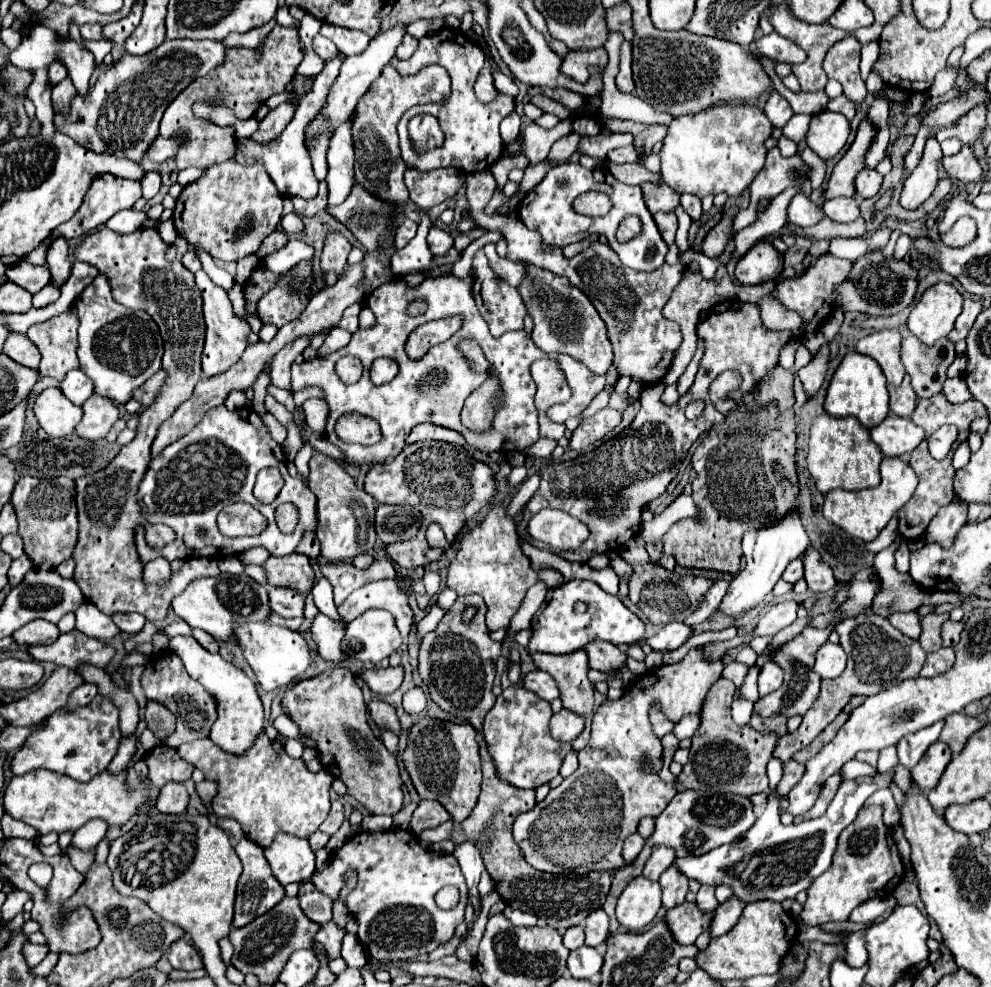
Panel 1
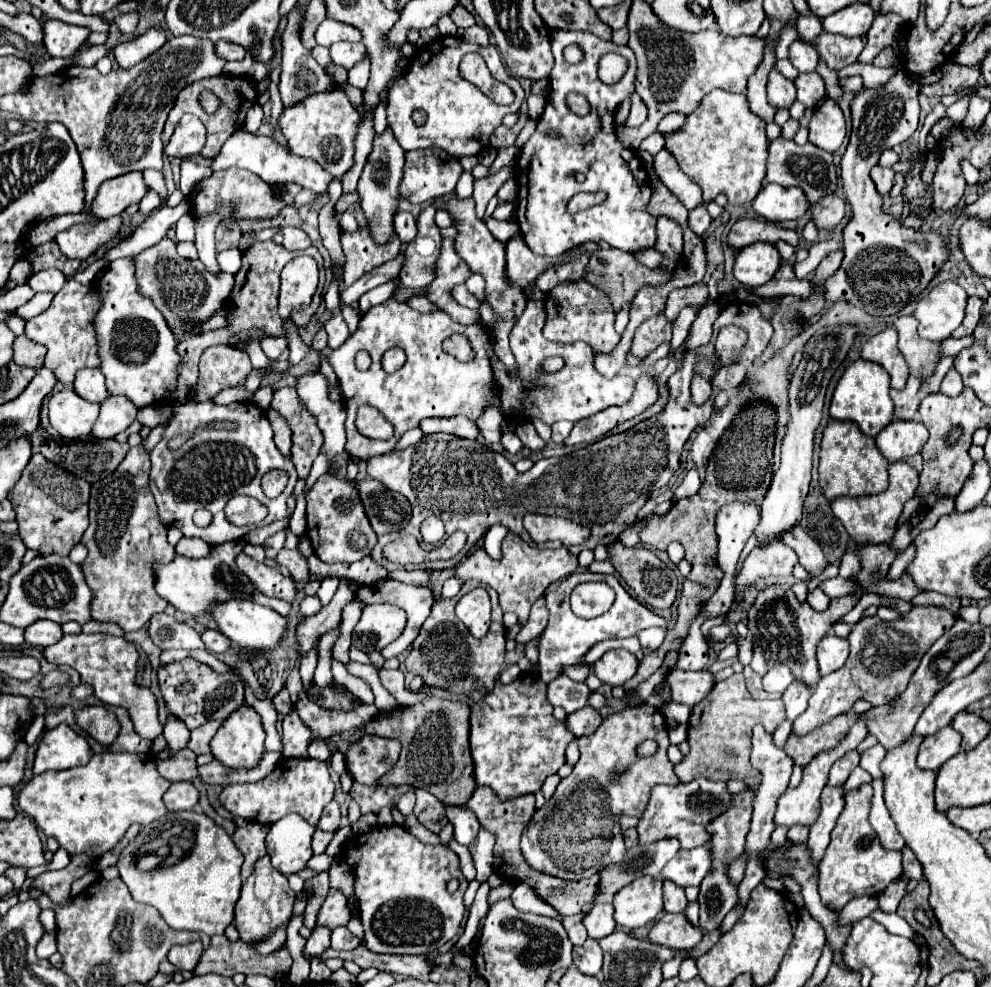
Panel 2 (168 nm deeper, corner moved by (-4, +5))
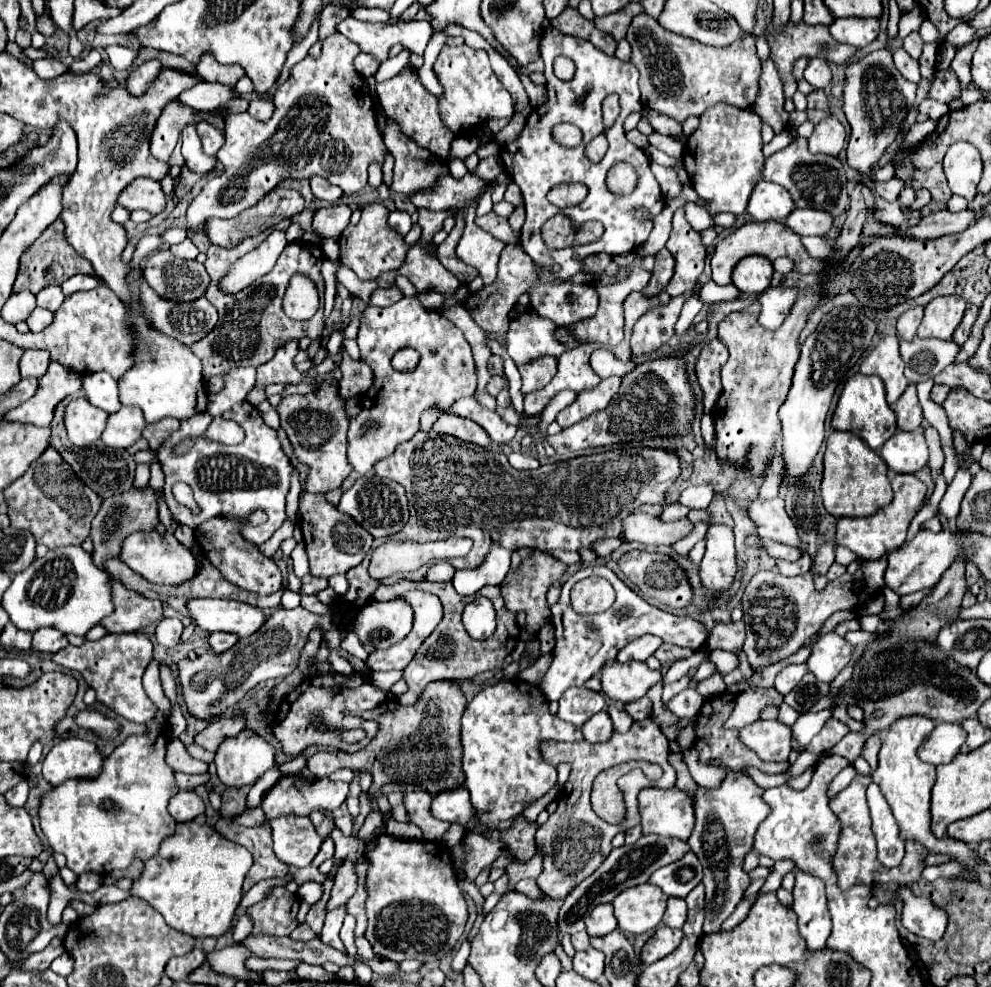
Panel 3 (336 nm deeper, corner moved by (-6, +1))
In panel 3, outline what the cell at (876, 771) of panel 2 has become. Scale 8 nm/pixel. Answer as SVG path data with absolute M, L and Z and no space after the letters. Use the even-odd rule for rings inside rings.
M875 733L875 735L871 735L867 739L867 743L865 743L863 751L861 751L861 755L871 765L871 769L877 769L877 751L879 751L879 747L881 747L881 737Z

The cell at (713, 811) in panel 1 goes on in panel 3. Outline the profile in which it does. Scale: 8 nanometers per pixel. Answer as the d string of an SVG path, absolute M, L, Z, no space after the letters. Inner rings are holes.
M643 789L639 793L643 833L657 833L687 841L693 831L693 801L677 789Z

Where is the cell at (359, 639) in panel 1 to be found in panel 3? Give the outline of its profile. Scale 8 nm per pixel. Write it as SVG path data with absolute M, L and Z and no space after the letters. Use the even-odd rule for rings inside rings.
M405 599L371 601L359 611L353 631L359 635L361 643L387 649L411 631L411 623L413 609Z

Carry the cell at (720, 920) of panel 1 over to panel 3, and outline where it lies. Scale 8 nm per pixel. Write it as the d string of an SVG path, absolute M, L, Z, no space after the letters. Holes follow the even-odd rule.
M755 721L739 731L739 741L763 761L787 761L791 753L791 729L781 721Z

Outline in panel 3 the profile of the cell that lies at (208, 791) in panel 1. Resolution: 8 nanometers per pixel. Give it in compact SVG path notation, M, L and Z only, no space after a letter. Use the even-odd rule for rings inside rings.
M169 739L169 743L167 743L167 763L175 771L183 771L183 773L205 773L207 771L207 763L193 759L179 739Z

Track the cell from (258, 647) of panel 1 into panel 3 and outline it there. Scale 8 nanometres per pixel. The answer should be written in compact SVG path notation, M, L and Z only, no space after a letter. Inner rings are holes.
M191 599L187 603L191 619L203 631L225 631L239 637L249 637L265 621L261 609L245 605L241 601L221 601L221 599Z

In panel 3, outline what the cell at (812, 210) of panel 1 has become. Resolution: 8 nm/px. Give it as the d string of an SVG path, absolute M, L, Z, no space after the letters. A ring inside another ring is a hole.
M761 181L753 187L753 193L749 197L747 213L755 221L781 221L789 211L793 211L793 199L789 199L789 193L779 187L777 183Z

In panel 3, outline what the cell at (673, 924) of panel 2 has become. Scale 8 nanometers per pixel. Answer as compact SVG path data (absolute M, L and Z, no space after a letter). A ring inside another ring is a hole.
M659 925L657 931L653 933L653 937L645 943L645 947L641 951L641 961L645 965L651 965L651 963L663 959L665 955L669 955L671 951L677 949L681 939L683 939L681 929L671 929L671 927Z

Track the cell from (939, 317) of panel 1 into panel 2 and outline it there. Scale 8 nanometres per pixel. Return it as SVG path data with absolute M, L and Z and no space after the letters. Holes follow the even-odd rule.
M943 281L931 289L915 307L913 317L919 321L919 335L923 339L947 339L961 325L967 307L967 293L955 281Z

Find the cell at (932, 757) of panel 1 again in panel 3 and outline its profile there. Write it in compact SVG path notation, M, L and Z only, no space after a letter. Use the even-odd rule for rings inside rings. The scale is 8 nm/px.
M939 723L919 747L919 757L927 763L949 763L965 743L965 729L959 723Z

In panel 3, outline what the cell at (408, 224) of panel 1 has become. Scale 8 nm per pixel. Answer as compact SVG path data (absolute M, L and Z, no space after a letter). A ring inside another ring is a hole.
M395 209L395 211L391 211L389 213L389 227L393 229L393 231L397 231L399 235L407 235L409 233L409 229L411 229L411 217L409 217L409 213L405 213L405 211L399 211L399 209Z

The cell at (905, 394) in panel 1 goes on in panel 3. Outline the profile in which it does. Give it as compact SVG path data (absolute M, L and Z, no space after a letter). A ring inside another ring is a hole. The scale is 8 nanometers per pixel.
M911 383L907 387L907 391L891 405L895 417L897 417L897 427L901 431L915 431L923 425L923 411L917 399L917 391L915 385Z

